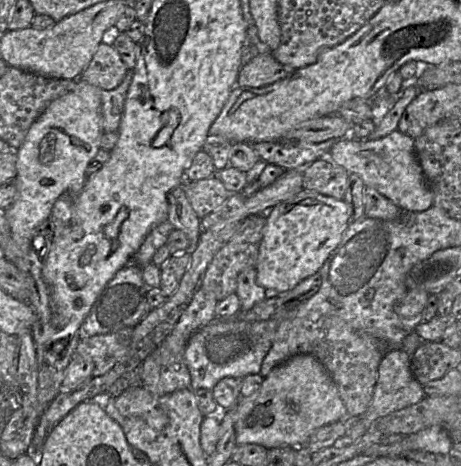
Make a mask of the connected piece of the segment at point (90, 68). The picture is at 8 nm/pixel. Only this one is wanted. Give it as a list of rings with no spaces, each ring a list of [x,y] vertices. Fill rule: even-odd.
[[[101,42],[80,78],[108,91],[121,84],[127,71],[114,46]]]

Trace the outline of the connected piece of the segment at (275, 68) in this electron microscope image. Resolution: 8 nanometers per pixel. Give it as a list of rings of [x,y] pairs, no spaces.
[[[261,50],[241,67],[236,84],[240,88],[261,88],[288,77],[294,70],[276,61],[271,52]]]

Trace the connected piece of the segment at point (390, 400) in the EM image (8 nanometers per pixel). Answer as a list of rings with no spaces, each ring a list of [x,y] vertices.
[[[401,348],[386,350],[384,357],[378,367],[378,376],[374,388],[372,401],[367,411],[358,416],[347,435],[338,439],[333,446],[336,448],[354,443],[364,436],[374,421],[385,417],[395,411],[413,405],[426,397],[423,386],[416,380],[411,371],[411,356]]]

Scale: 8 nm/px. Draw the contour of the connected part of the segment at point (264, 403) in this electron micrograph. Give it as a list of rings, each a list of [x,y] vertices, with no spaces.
[[[297,354],[276,366],[263,380],[260,389],[236,403],[234,429],[237,445],[257,444],[266,449],[305,446],[318,428],[348,416],[337,386],[322,363],[312,355]]]

